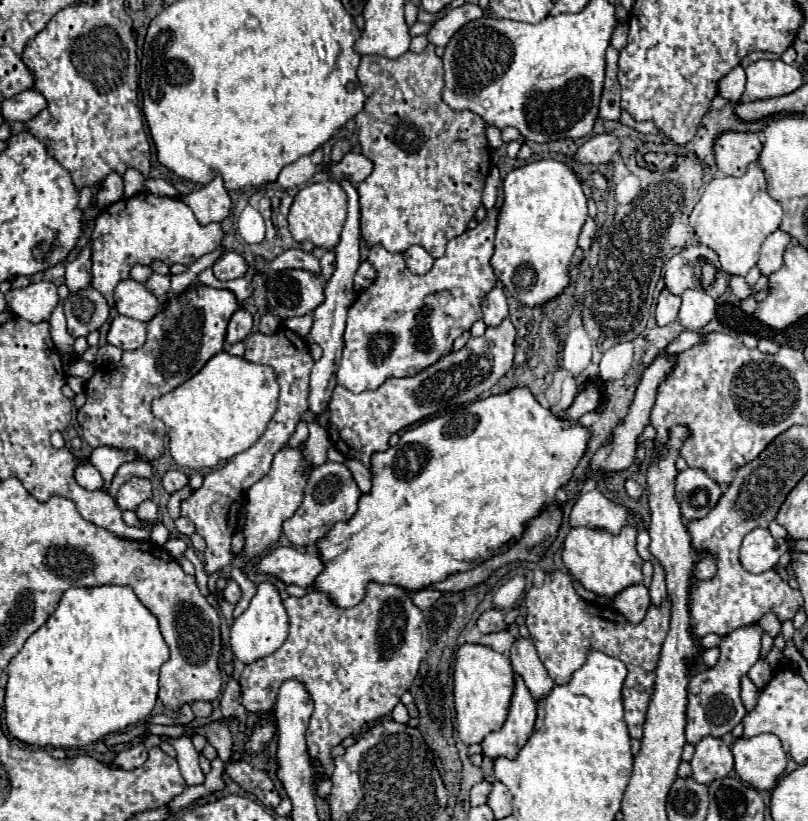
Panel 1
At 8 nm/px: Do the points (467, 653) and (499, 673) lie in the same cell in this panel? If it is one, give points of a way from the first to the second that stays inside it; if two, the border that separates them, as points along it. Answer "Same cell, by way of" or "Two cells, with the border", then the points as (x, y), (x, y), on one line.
Same cell, by way of (471, 664), (498, 673)

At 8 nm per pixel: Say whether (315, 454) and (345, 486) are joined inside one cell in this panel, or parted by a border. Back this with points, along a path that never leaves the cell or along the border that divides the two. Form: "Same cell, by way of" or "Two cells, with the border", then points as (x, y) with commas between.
Two cells, with the border (310, 471), (312, 471), (314, 468), (317, 468), (318, 466), (321, 466), (322, 464), (327, 463), (328, 461)

